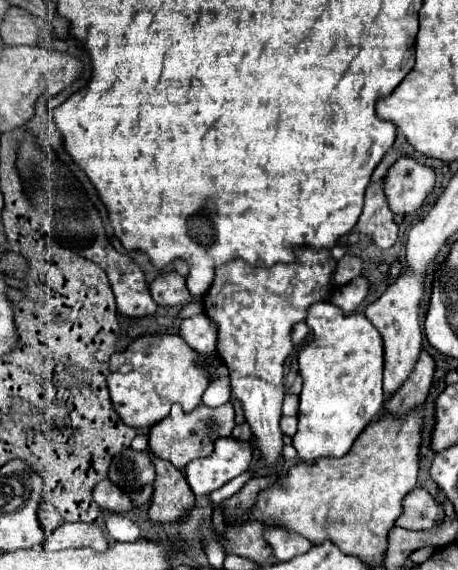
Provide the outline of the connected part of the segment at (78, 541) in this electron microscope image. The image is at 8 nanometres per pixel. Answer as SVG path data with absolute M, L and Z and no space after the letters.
M62 523L44 543L44 549L60 551L70 547L90 547L94 551L104 551L108 547L106 533L96 523Z

